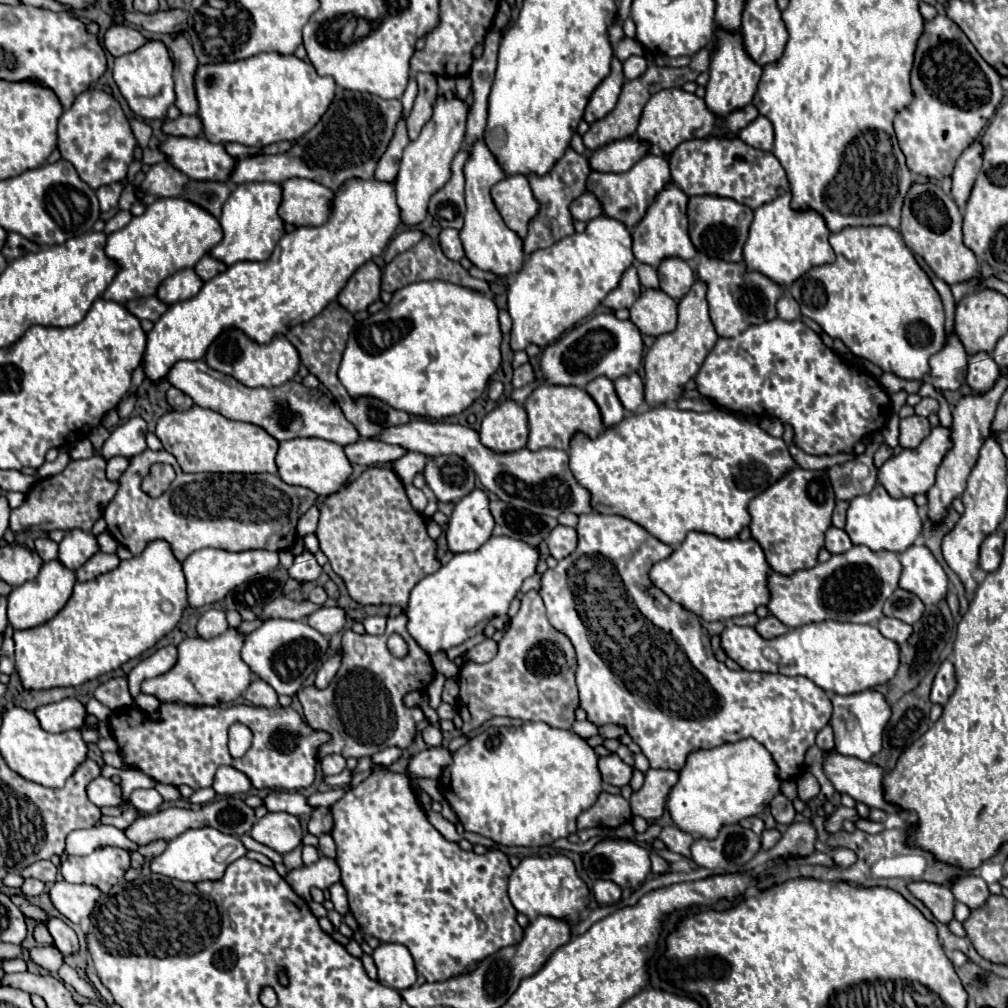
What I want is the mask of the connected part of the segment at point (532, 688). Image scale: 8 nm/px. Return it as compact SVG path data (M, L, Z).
M530 590L522 598L522 606L518 614L510 620L508 628L504 630L504 638L498 642L498 654L486 662L486 664L474 664L466 662L458 674L458 686L460 686L460 704L458 712L464 718L462 732L470 732L480 728L484 722L488 722L494 716L508 716L518 720L542 720L554 728L566 728L570 730L576 720L576 708L580 706L578 700L578 688L576 688L576 650L568 636L558 632L550 626L546 620L544 602L538 590Z

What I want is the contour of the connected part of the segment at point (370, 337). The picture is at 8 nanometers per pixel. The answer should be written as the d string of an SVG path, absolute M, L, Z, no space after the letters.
M414 282L396 290L384 310L360 320L352 328L338 368L338 378L352 398L372 396L414 416L432 420L448 418L464 412L482 396L490 376L500 366L500 344L502 330L498 322L498 308L492 298L452 282Z

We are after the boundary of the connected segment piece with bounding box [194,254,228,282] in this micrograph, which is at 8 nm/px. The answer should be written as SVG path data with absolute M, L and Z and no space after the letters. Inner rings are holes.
M206 254L196 266L194 266L194 270L196 270L196 274L204 280L204 282L208 282L210 278L214 278L216 274L220 274L220 272L224 272L228 266L224 264L224 262L220 262L220 260L216 260L216 258L212 258L210 254Z

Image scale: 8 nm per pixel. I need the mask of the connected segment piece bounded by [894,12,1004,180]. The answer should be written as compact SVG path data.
M940 12L932 22L924 24L924 32L918 40L916 60L912 70L912 90L914 100L910 106L900 110L894 118L894 132L898 138L898 146L906 156L906 166L924 178L948 178L960 158L962 150L980 134L988 118L994 114L998 104L1002 102L1004 90L1000 86L998 72L976 52L966 34L944 14Z

